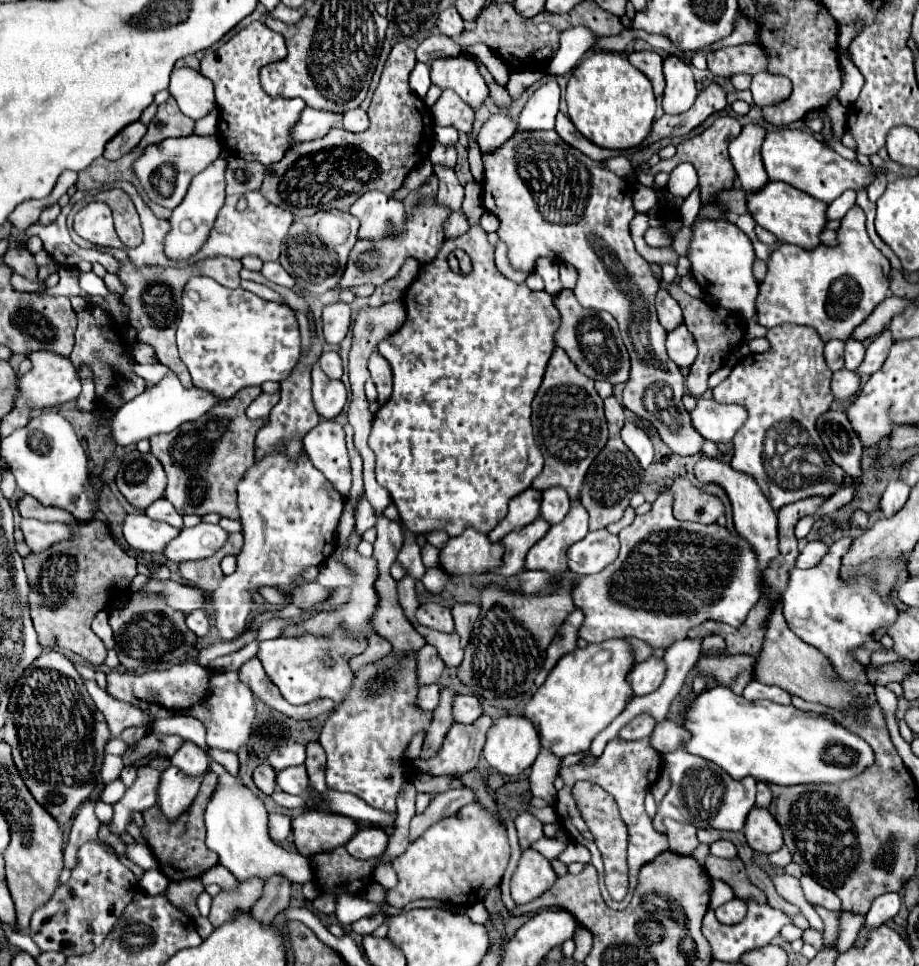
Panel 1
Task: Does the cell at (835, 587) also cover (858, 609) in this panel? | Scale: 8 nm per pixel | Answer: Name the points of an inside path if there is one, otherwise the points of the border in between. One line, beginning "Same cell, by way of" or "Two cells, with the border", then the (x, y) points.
Same cell, by way of (844, 602)

